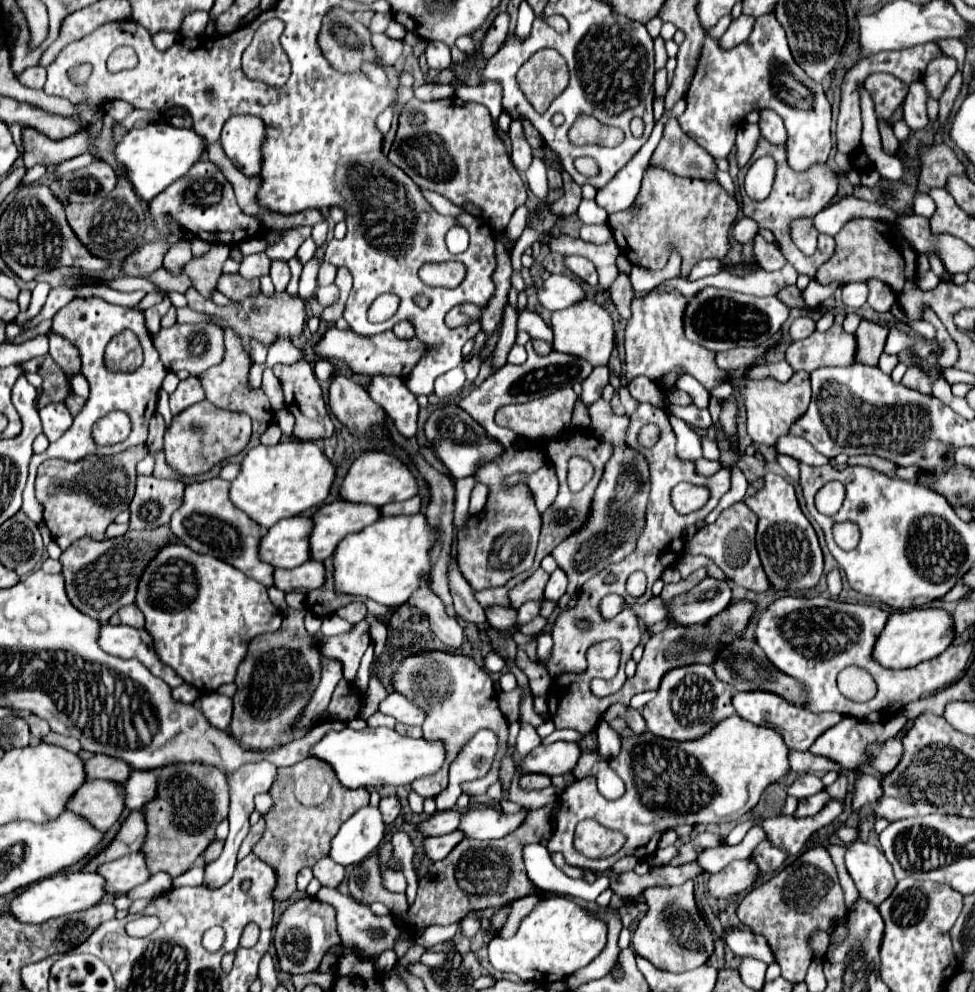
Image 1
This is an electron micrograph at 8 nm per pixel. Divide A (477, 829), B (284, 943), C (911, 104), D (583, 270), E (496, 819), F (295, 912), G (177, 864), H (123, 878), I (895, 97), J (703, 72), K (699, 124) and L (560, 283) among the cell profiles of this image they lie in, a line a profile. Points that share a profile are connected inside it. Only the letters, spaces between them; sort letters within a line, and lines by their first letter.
A E
B F
C
D
G
H
I
J K
L

